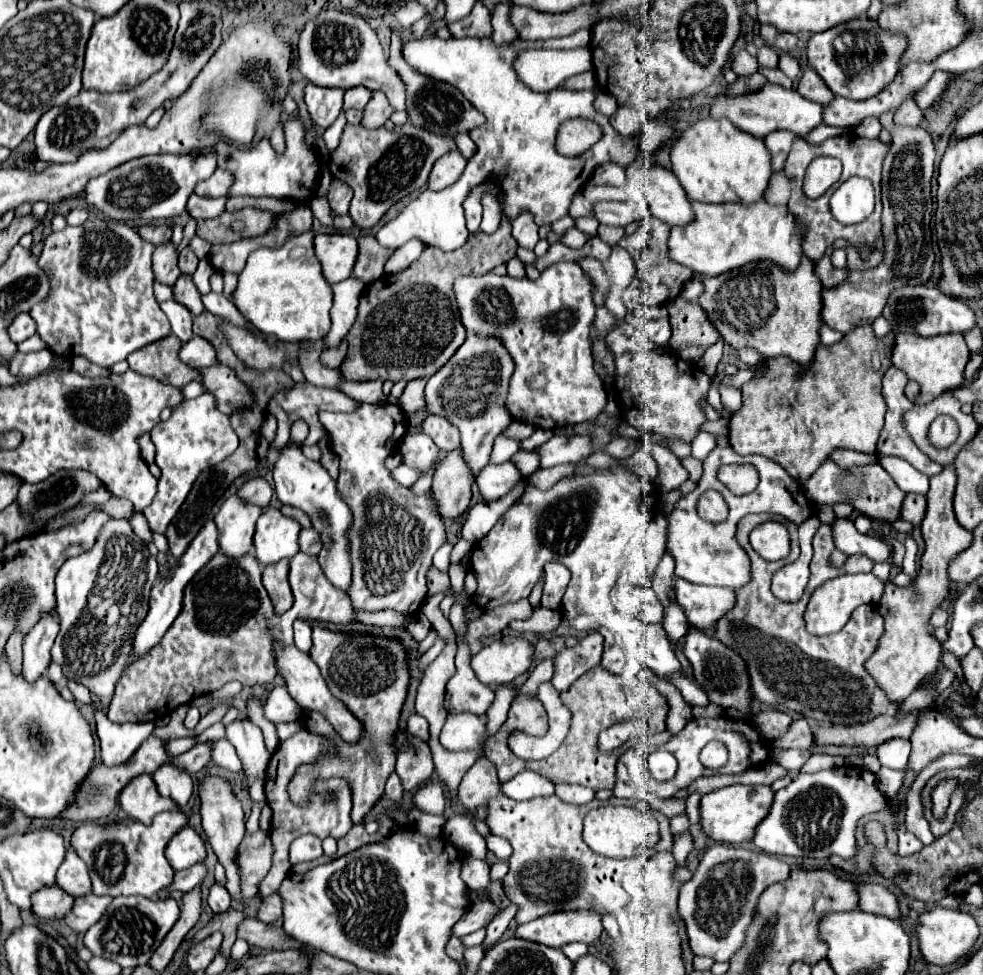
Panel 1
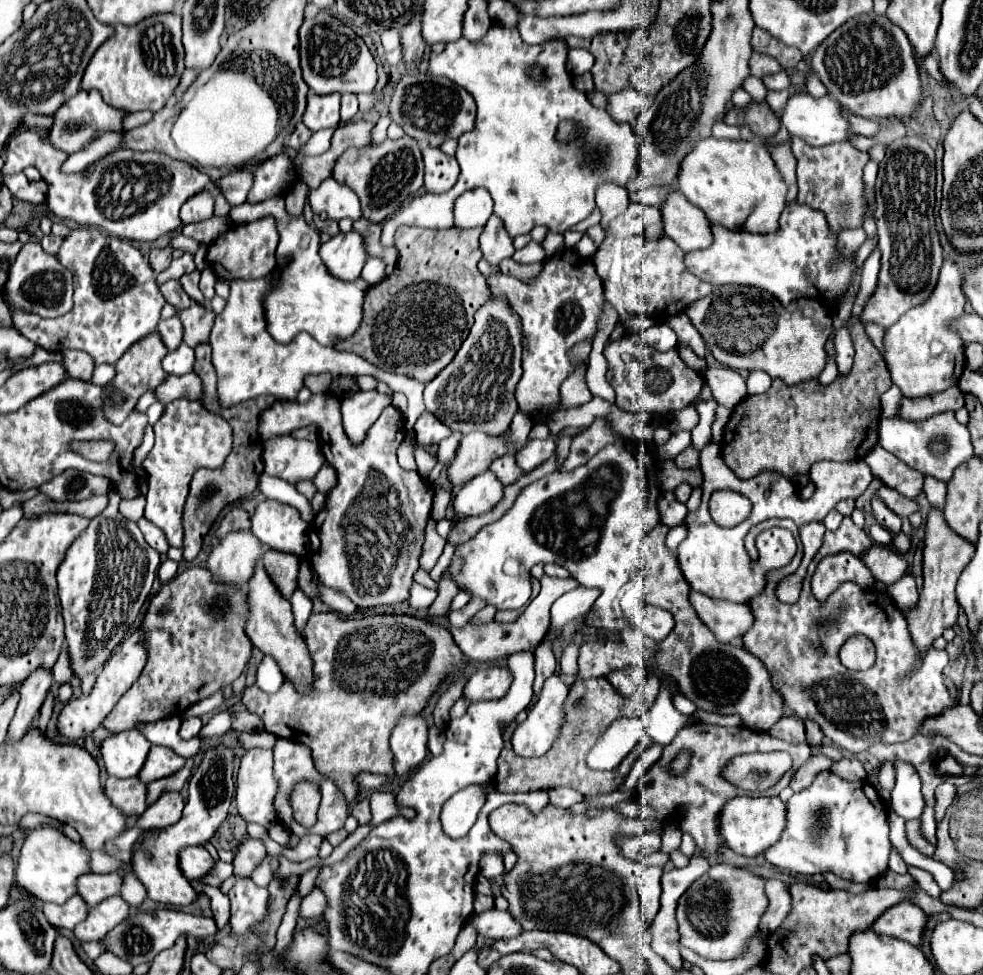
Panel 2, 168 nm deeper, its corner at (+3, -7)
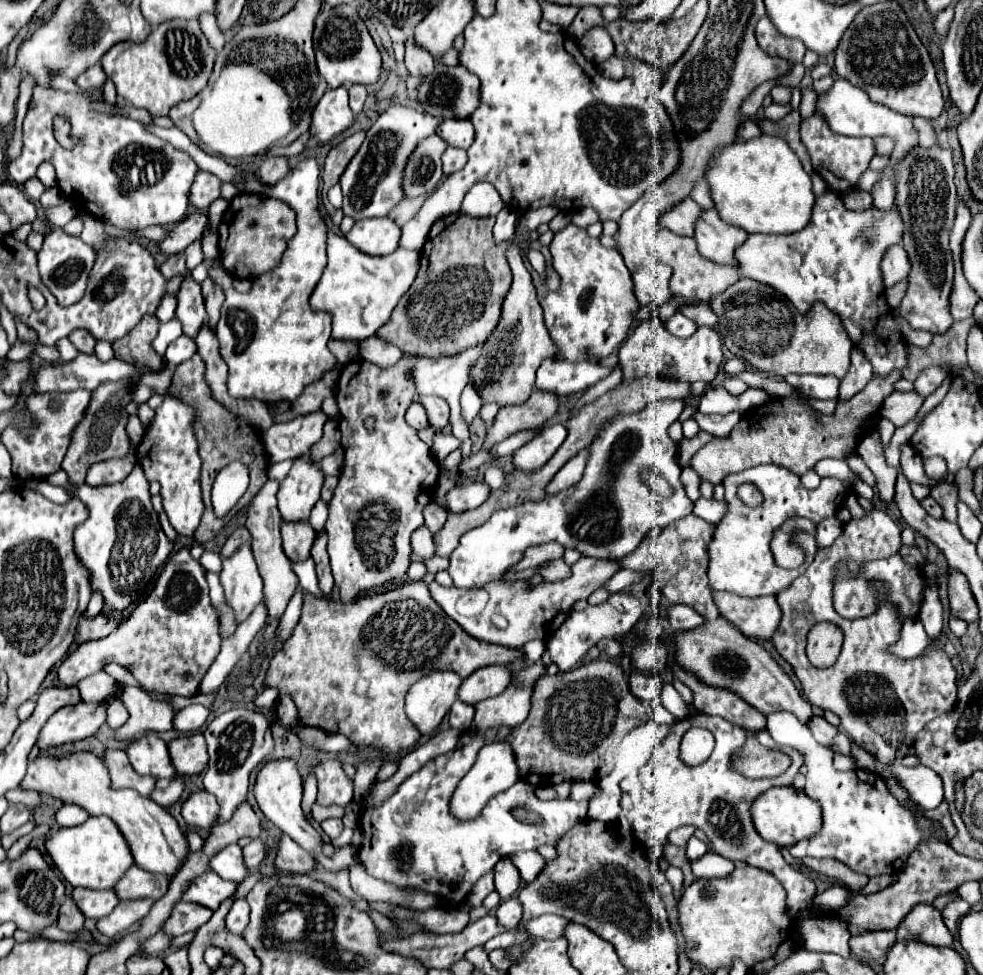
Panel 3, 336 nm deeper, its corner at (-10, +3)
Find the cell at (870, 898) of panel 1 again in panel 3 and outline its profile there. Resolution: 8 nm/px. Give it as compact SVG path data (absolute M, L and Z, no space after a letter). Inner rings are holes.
M916 905L896 931L900 941L922 941L936 947L952 947L954 941L942 915L932 905Z

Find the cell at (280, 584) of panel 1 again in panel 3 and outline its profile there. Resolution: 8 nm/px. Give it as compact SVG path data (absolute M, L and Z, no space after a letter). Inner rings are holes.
M296 521L294 525L282 523L282 549L288 559L300 561L310 557L310 547L316 539L316 531L308 521Z

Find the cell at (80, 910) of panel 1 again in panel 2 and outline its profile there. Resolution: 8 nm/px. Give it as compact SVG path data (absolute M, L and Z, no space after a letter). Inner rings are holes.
M113 895L113 899L105 899L105 903L91 907L87 919L81 921L73 929L73 933L79 941L99 941L107 931L111 931L117 923L125 921L127 917L129 905L119 895Z

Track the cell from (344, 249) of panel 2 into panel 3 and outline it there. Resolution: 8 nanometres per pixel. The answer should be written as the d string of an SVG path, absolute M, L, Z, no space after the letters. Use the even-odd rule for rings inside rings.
M376 217L376 219L356 221L352 231L346 235L346 239L362 253L388 255L396 251L400 243L400 235L402 235L402 227L396 225L390 217Z

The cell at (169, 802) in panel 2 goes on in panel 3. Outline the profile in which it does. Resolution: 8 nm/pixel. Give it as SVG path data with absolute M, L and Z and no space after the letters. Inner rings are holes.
M200 791L200 793L192 793L188 797L188 801L184 801L182 817L186 819L188 825L210 831L214 827L214 823L218 821L218 809L220 809L220 805L218 805L216 797L206 791Z

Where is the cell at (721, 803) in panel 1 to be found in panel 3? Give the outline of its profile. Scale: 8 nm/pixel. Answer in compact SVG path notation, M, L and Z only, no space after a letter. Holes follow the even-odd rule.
M772 787L754 801L752 821L766 841L776 843L778 847L792 847L798 841L818 833L822 827L822 809L818 809L818 801L810 799L796 787Z

